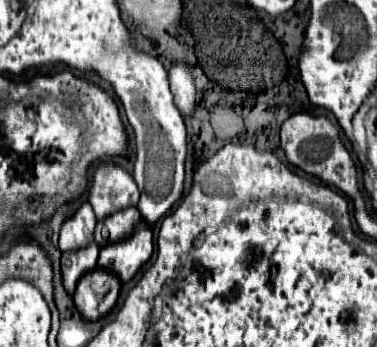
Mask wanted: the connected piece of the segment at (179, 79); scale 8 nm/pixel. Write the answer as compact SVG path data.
M178 61L170 69L168 79L170 79L170 89L174 95L176 109L180 111L182 117L192 117L196 101L194 101L194 83L192 83L192 75L188 67L182 61Z

